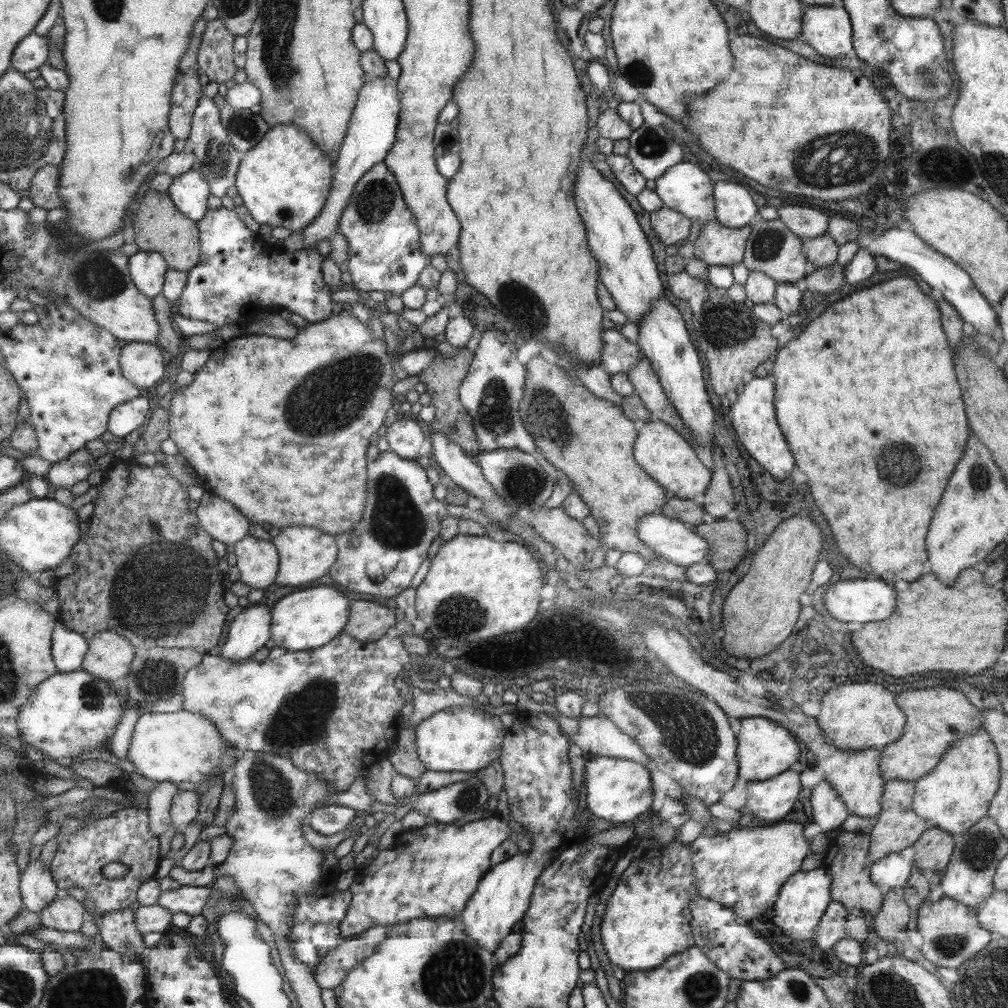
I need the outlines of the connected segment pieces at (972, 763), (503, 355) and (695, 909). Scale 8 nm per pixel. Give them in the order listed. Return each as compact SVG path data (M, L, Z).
M982 727L950 744L929 774L915 781L914 813L952 836L962 834L987 814L999 787L999 759L989 733Z
M495 330L482 332L479 346L472 352L467 372L458 388L458 399L471 417L475 440L480 452L516 449L527 454L536 451L534 440L522 420L519 404L524 391L523 366L517 360L515 346L507 336Z
M701 897L692 898L690 912L693 914L690 929L693 930L694 945L711 960L727 976L743 981L760 981L773 978L783 970L783 962L773 953L769 944L740 922L730 908Z

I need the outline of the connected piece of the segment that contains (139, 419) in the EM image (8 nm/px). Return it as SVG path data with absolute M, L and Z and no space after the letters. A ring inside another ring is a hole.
M139 395L135 400L120 404L111 413L108 431L124 439L131 432L135 432L135 429L140 429L139 426L144 424L143 422L148 418L149 412L147 398Z

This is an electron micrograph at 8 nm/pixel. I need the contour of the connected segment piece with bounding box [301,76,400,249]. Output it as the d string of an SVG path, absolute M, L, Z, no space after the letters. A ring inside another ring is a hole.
M388 76L383 78L369 77L360 88L357 103L343 140L339 146L337 160L333 166L333 179L331 190L327 195L322 211L314 222L301 231L305 249L314 248L317 241L331 239L337 232L338 220L343 216L343 210L348 203L355 183L374 164L383 163L387 151L396 139L396 126L400 115L400 104L396 89L396 83Z

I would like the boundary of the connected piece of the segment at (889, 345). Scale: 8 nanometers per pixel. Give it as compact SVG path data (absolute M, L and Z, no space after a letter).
M891 278L887 282L853 292L845 296L843 300L833 302L819 318L815 318L809 326L805 326L803 332L787 342L783 348L775 352L775 355L769 377L775 380L774 403L775 412L778 412L779 428L783 429L784 436L789 436L791 452L795 452L795 466L807 476L807 486L811 490L811 496L815 498L815 504L827 518L833 538L837 542L836 546L841 546L841 552L847 556L847 560L854 568L865 570L865 572L869 572L871 568L871 572L879 579L891 583L896 580L905 580L908 583L914 581L921 574L923 564L928 559L925 554L925 534L927 534L927 528L930 528L929 522L931 522L933 510L946 488L949 474L955 468L955 462L961 458L965 440L968 439L963 402L961 402L961 394L959 394L959 386L957 386L957 378L955 378L955 370L951 362L951 352L949 352L945 334L941 330L937 304L929 296L925 296L911 278Z

